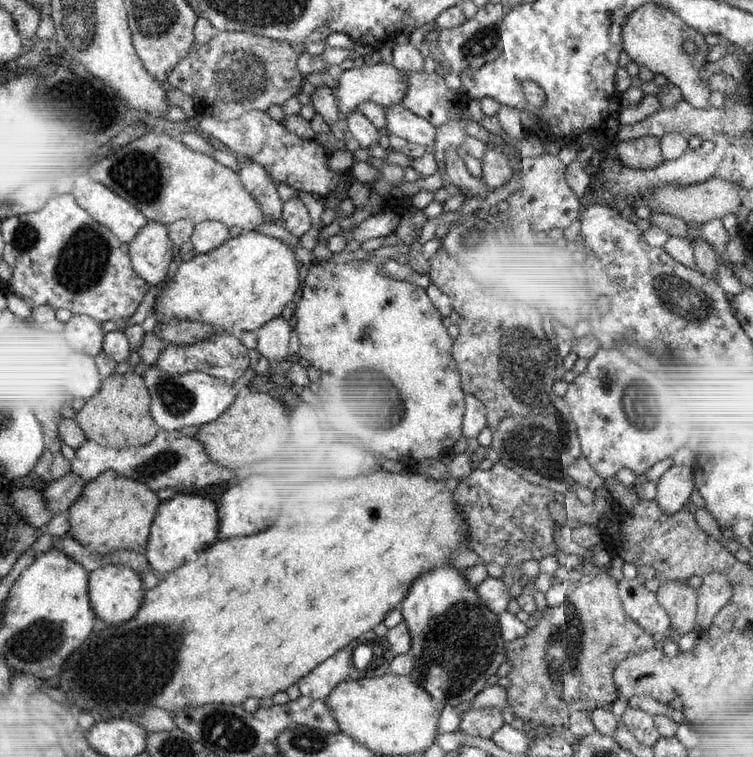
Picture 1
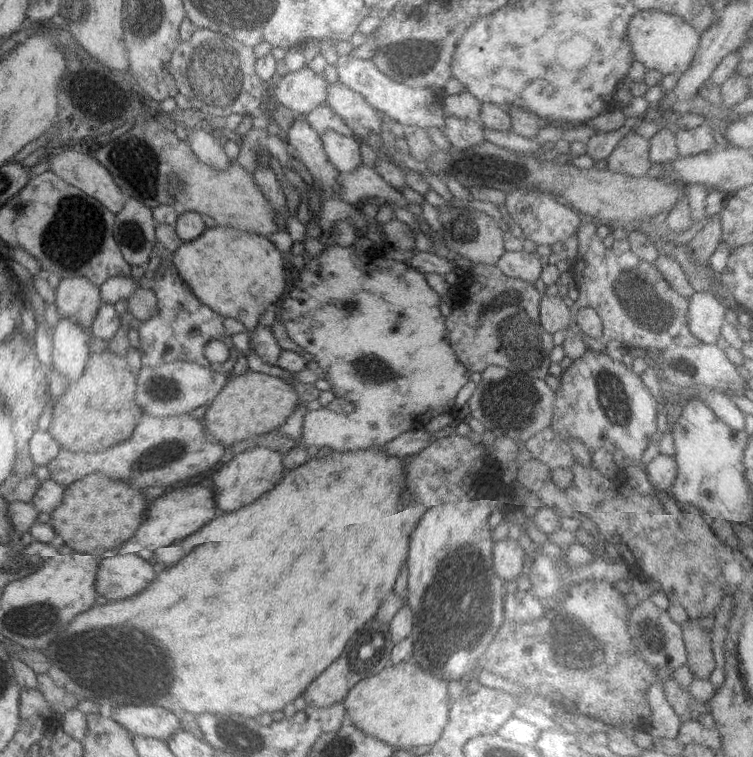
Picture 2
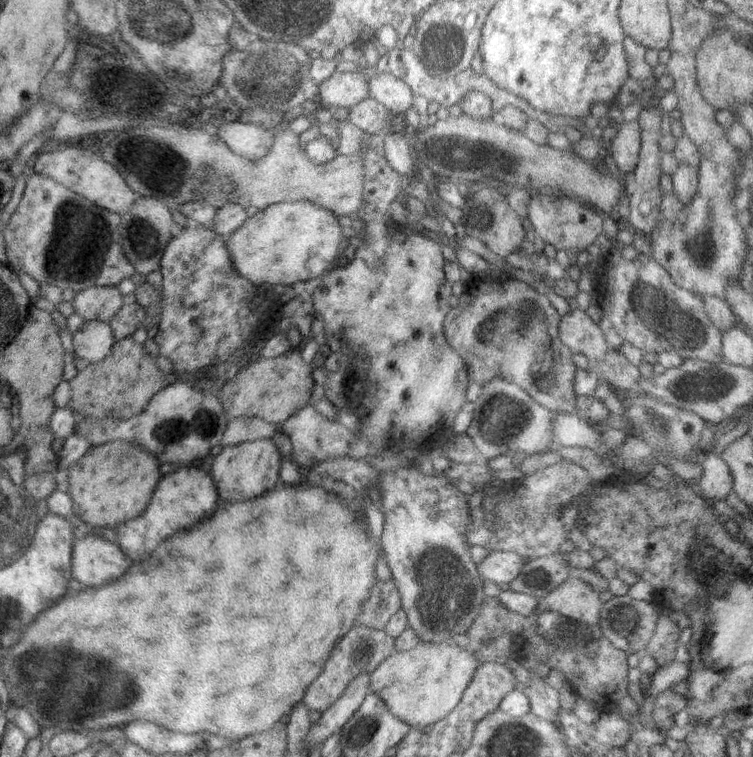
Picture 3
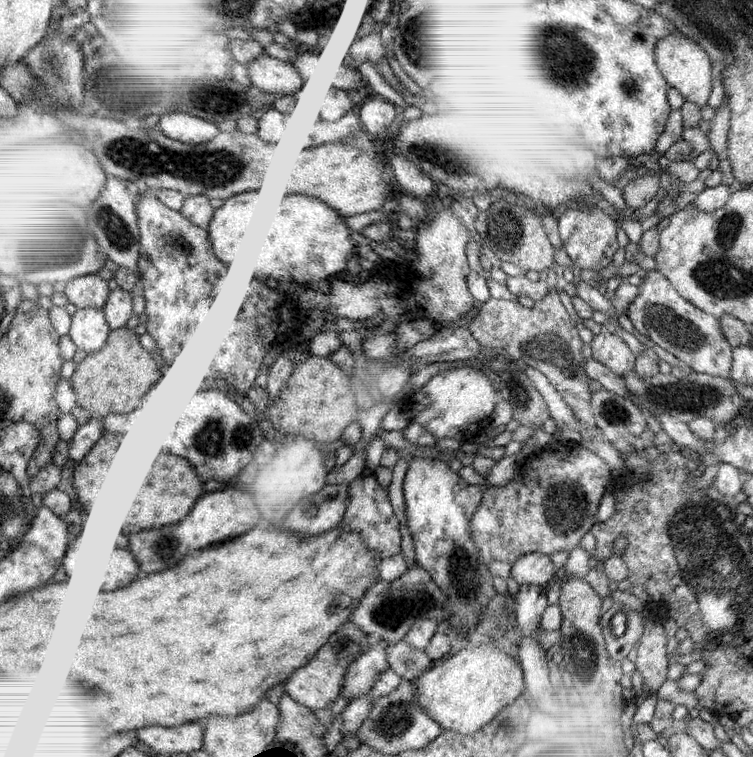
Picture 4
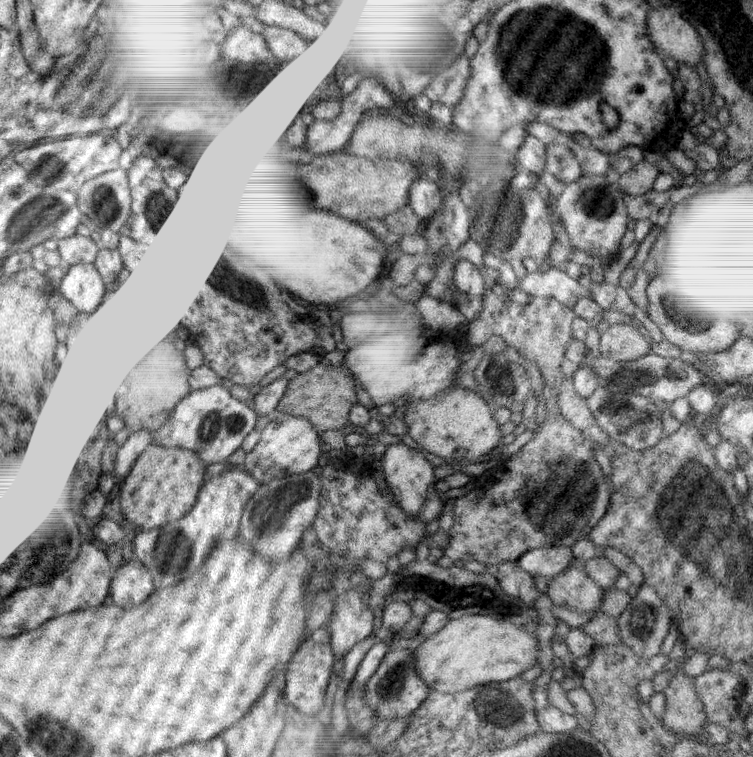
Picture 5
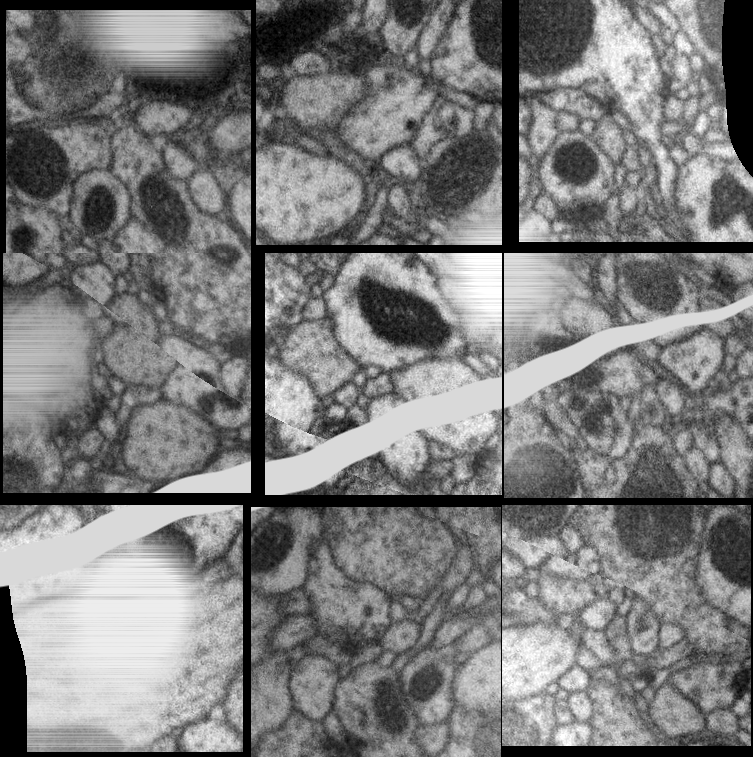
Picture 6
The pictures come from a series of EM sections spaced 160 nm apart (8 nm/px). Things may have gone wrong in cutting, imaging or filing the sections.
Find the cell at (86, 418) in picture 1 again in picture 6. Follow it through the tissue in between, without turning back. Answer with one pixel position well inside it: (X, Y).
(142, 355)

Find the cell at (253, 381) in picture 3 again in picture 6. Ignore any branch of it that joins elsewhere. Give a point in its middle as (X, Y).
(309, 347)

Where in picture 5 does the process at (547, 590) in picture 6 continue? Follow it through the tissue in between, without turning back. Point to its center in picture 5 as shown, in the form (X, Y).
(574, 590)

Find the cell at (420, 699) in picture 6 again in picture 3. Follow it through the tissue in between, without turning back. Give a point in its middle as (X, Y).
(371, 731)

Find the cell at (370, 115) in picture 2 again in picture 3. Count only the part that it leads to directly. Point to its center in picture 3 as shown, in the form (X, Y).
(387, 88)

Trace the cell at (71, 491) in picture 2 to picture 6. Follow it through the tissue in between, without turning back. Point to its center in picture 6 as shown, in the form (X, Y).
(165, 441)

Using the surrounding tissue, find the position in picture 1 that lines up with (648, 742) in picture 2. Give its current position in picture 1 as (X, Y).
(626, 707)

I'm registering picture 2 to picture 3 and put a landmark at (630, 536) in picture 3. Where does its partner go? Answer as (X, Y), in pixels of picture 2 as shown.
(634, 523)

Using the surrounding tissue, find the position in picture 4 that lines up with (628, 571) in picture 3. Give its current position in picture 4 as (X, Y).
(634, 576)

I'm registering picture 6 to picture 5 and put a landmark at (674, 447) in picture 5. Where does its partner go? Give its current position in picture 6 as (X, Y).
(640, 456)

